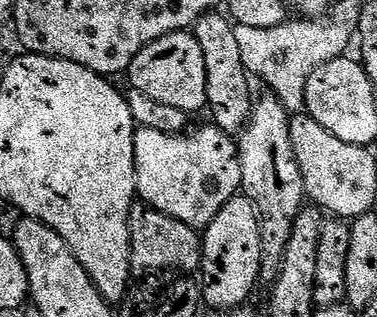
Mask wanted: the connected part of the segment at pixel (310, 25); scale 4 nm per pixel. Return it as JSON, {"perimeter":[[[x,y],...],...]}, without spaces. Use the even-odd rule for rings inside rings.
{"perimeter":[[[324,16],[322,19],[291,19],[286,25],[272,29],[258,29],[235,25],[237,43],[241,46],[241,59],[248,74],[263,77],[268,90],[279,98],[288,114],[299,115],[304,112],[305,87],[309,75],[317,71],[325,61],[344,56],[351,45],[351,33],[339,17]]]}

